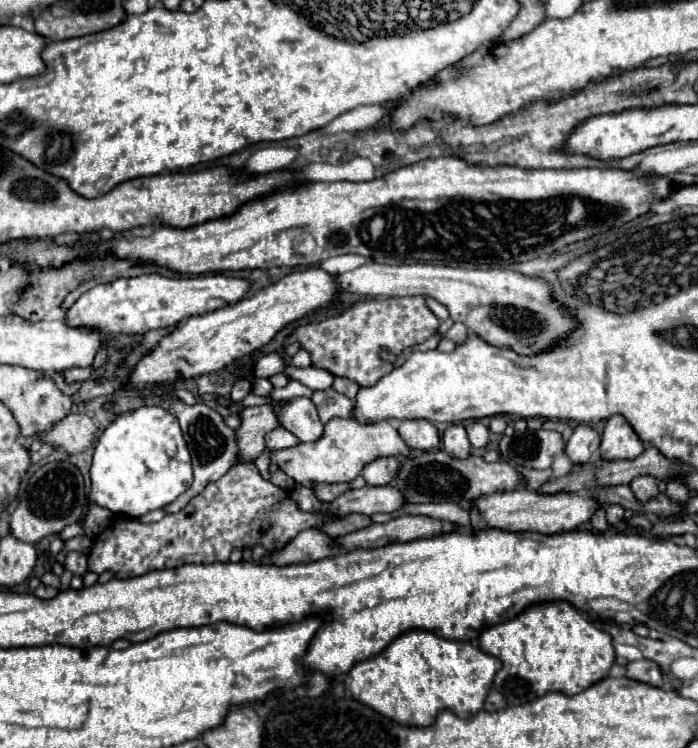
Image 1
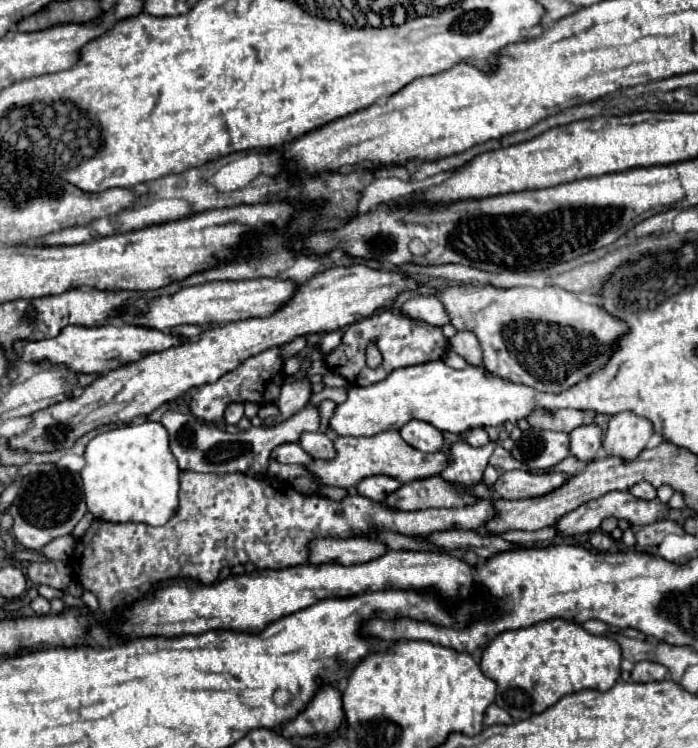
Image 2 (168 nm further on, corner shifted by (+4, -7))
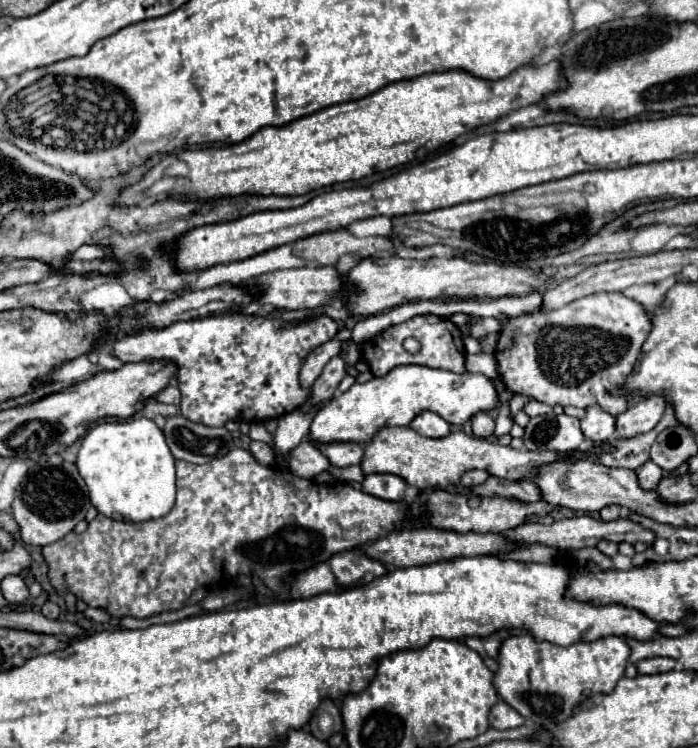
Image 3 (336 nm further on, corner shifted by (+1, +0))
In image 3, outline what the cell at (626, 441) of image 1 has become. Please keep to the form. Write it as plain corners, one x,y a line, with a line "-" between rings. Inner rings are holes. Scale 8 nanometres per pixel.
662,395
642,397
628,411
624,411
616,417
618,435
622,439
630,439
634,435
640,435
640,433
654,429
654,425
664,415
664,407
666,407
666,399

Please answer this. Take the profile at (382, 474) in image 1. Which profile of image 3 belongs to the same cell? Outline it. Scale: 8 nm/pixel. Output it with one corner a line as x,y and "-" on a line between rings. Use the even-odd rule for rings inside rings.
374,473
366,475
362,483
362,491
368,495
374,495
384,501
404,501
406,493
406,481
398,475
384,475
384,473

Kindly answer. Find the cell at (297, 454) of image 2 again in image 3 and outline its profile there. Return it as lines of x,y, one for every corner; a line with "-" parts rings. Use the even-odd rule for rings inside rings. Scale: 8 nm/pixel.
302,441
288,455
288,461
290,461
290,471
298,477
304,477
304,479
312,479
314,475
328,471
332,467
328,457
324,453
320,453
320,449
316,449
308,441

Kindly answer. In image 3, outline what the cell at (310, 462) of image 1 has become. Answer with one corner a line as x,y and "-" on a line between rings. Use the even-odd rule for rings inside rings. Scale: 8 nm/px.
388,427
382,429
380,433
374,435
370,443
364,445
366,457
362,459
362,471
366,475
370,473
392,473
402,477
410,487
424,491
424,489
434,489
434,487
446,487
446,485
458,485
462,473
470,469
484,469
494,477
500,479
532,479
544,465
556,463
556,461
580,461
580,459
594,459
606,451
614,451
614,447
608,447
604,443
594,443
590,449
574,449
568,453
556,453
556,451
518,451
512,447
504,447
500,443
480,439
466,435
464,431
450,433
440,439
430,439
422,437
410,427

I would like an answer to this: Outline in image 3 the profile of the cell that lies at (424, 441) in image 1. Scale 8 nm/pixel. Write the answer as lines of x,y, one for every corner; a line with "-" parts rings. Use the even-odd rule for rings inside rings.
432,411
420,413
420,415
410,423
410,427
412,427
416,433
424,435
424,437
446,437
446,435
450,433
450,425
448,425
440,415
436,415
436,413
432,413

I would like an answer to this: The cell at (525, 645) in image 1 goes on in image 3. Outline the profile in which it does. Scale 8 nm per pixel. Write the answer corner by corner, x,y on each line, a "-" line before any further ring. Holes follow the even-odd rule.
532,635
510,637
498,653
498,673
494,687
498,695
514,707
522,717
536,725
566,721
576,705
584,701
584,693
612,693
618,679
626,671
630,647
622,637
604,637
592,643
574,643
560,647
548,641
534,641

